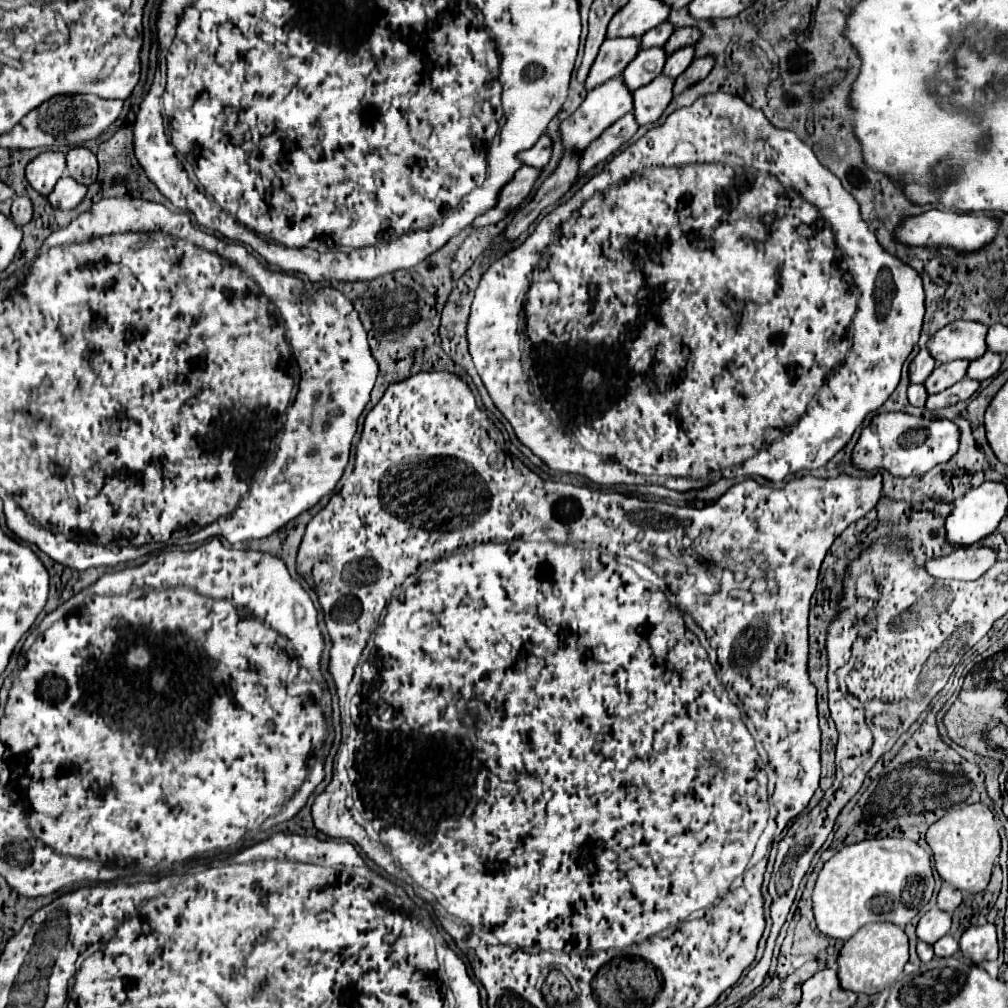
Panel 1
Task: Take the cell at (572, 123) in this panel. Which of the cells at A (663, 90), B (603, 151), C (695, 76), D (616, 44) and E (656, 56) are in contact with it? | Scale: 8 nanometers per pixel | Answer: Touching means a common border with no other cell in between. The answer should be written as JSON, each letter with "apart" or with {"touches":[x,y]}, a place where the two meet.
{"A":{"touches":[633,101]},"B":{"touches":[606,129]},"C":"apart","D":{"touches":[604,81]},"E":{"touches":[625,84]}}

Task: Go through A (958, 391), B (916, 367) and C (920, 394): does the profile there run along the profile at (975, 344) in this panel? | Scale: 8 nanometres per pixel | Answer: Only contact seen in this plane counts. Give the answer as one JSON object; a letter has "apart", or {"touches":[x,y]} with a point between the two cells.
{"A":"apart","B":{"touches":[931,354]},"C":"apart"}

